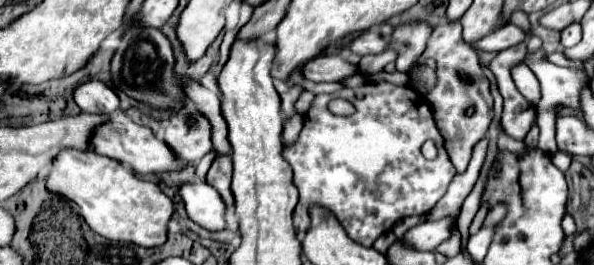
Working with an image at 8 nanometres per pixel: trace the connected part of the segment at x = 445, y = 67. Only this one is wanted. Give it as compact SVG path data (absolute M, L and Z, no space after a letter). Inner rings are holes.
M454 21L454 25L440 23L432 31L432 37L428 41L428 47L426 47L424 55L408 72L409 86L414 87L423 95L426 94L426 90L411 82L411 77L430 57L434 57L436 63L438 63L438 69L436 69L438 85L426 95L426 99L428 99L428 103L432 107L438 131L444 137L444 147L446 147L446 151L450 155L452 165L456 167L456 173L464 173L466 165L470 161L472 147L486 135L486 131L490 127L490 121L494 119L494 111L492 111L494 101L490 92L490 81L482 71L478 53L474 51L473 47L466 45L462 41L462 25L460 25L460 21Z

